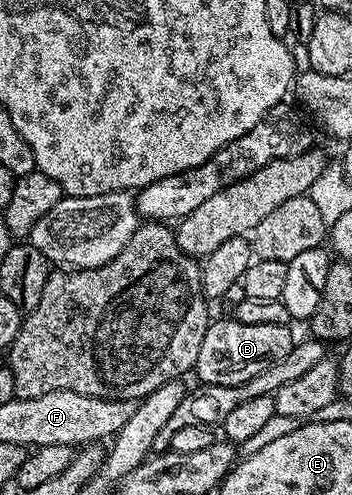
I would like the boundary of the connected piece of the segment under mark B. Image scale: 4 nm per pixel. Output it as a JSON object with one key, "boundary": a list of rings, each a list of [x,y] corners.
{"boundary":[[[233,319],[211,320],[204,335],[204,343],[200,343],[200,355],[194,364],[199,377],[197,380],[203,385],[248,383],[252,375],[260,375],[260,371],[272,367],[276,359],[284,359],[284,355],[292,351],[296,337],[290,331],[285,325],[253,325]]]}

